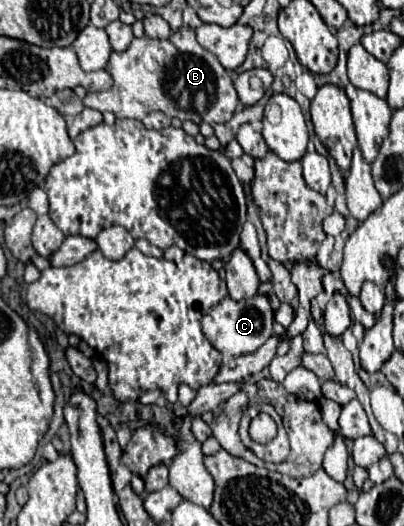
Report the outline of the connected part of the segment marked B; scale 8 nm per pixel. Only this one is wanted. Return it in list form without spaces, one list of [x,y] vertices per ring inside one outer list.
[[[180,28],[168,40],[134,38],[126,52],[110,54],[106,72],[114,78],[114,86],[104,92],[88,92],[84,106],[100,112],[110,110],[116,118],[142,120],[148,112],[160,110],[170,118],[216,124],[228,122],[236,112],[238,94],[230,74],[212,52],[198,44],[192,28]]]

